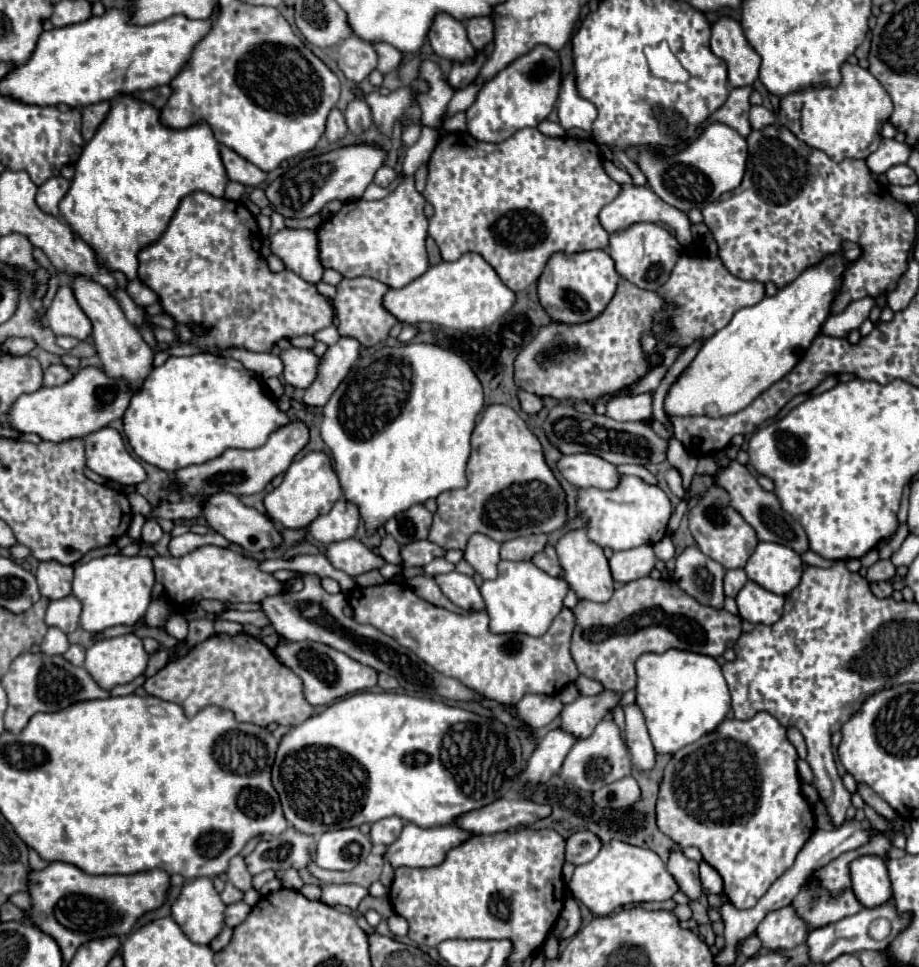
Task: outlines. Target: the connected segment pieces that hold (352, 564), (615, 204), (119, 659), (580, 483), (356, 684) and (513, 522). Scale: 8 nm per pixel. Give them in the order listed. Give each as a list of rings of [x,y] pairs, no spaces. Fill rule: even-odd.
[[[345,539],[329,543],[325,549],[325,557],[331,561],[331,565],[339,571],[345,571],[347,575],[361,575],[371,569],[379,569],[385,561],[383,557],[375,555],[371,549],[367,549],[357,539]]]
[[[621,185],[621,193],[601,209],[601,225],[609,231],[609,233],[617,233],[621,229],[627,229],[633,223],[641,223],[641,221],[651,221],[651,223],[667,223],[673,231],[677,241],[683,247],[689,247],[693,243],[693,235],[691,235],[691,221],[687,213],[671,207],[669,203],[663,203],[663,199],[659,199],[647,185]]]
[[[135,635],[103,639],[87,649],[85,669],[101,689],[111,691],[117,685],[131,683],[147,667],[147,651]]]
[[[591,453],[579,455],[563,455],[557,461],[557,469],[561,475],[575,487],[599,487],[599,489],[613,489],[619,481],[619,473],[615,465],[599,459]]]
[[[297,641],[297,643],[283,643],[273,649],[275,657],[279,663],[295,671],[295,675],[301,677],[303,681],[303,693],[307,703],[313,707],[321,705],[331,705],[335,699],[341,699],[345,695],[371,689],[377,685],[377,671],[361,665],[359,661],[343,655],[341,651],[335,651],[333,647],[327,647],[325,643],[315,643],[315,641]]]
[[[489,405],[471,435],[471,457],[467,461],[467,487],[445,491],[437,497],[437,513],[429,531],[429,541],[443,549],[465,549],[473,533],[483,533],[497,543],[533,533],[551,533],[565,525],[565,493],[543,459],[539,439],[529,431],[525,421],[507,405]]]

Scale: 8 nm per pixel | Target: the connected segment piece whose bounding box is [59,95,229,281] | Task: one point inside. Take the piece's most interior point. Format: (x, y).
(130, 178)

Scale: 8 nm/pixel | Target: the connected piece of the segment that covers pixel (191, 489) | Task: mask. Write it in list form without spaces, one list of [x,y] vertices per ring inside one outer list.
[[[293,419],[291,423],[273,431],[263,447],[257,449],[227,449],[219,459],[211,459],[201,465],[189,465],[175,473],[177,489],[191,497],[209,497],[219,491],[229,491],[233,495],[253,495],[263,491],[273,477],[285,473],[295,455],[309,443],[309,429],[303,421]]]

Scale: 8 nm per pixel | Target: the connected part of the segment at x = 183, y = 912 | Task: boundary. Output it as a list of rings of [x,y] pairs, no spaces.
[[[209,877],[185,883],[171,905],[171,917],[181,931],[199,945],[207,945],[223,929],[225,905]]]

